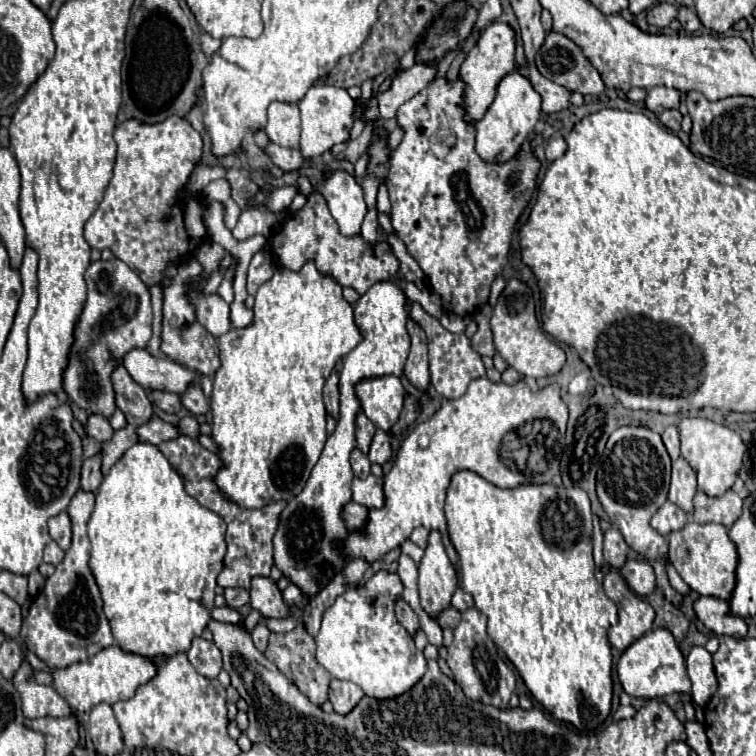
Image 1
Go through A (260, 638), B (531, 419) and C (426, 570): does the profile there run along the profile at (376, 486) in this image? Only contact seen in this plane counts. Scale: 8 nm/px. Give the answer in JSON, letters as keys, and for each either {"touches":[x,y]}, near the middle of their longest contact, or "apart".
{"A":"apart","B":{"touches":[383,496]},"C":"apart"}

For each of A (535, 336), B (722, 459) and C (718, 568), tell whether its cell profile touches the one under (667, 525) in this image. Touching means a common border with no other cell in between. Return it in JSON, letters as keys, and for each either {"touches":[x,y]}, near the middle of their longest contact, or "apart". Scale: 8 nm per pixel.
{"A":"apart","B":"apart","C":{"touches":[679,529]}}

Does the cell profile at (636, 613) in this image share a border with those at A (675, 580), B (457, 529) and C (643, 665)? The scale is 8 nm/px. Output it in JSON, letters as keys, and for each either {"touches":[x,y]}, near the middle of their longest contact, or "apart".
{"A":"apart","B":{"touches":[618,613]},"C":{"touches":[636,639]}}

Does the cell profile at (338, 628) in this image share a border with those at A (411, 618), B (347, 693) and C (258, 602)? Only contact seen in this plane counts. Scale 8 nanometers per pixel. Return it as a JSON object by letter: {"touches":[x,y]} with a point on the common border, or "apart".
{"A":{"touches":[397,619]},"B":{"touches":[352,683]},"C":"apart"}

